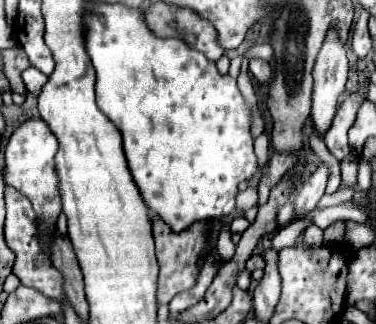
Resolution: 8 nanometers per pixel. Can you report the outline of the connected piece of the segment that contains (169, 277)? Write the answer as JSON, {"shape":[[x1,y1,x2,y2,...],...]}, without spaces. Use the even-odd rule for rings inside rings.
{"shape":[[158,215,152,217,152,233,154,233,154,241,156,241,156,257,158,257,158,265,160,265,160,275,158,275,158,305,166,305,170,303,170,299,182,291,188,291,196,285,198,279,198,261,202,259,202,255,206,253,208,245,210,245,210,235,212,235,212,223,210,221,202,221,202,223,194,223,188,229,174,233]]}

